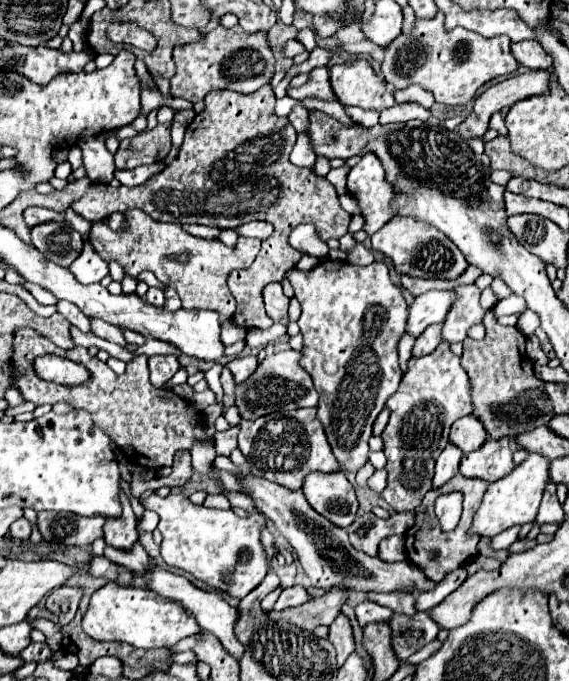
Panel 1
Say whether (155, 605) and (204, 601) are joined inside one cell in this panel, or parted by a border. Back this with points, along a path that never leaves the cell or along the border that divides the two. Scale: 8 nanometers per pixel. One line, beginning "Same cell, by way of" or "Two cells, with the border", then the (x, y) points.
Two cells, with the border (132, 585), (138, 588), (150, 589), (152, 592), (168, 600), (179, 602), (191, 615), (194, 615), (201, 631)

